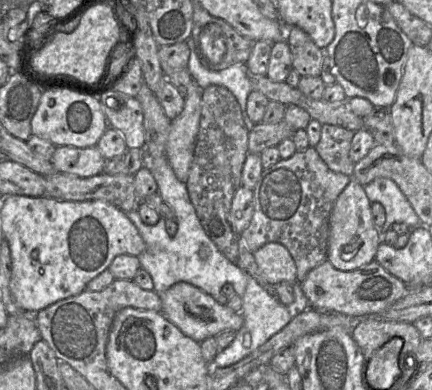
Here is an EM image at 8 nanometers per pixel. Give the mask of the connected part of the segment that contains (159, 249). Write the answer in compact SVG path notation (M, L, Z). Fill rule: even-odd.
M143 151L142 162L142 167L147 168L154 177L163 202L174 210L177 223L176 234L170 236L166 232L164 218L160 217L155 225L147 225L140 219L137 209L125 212L145 243L144 251L137 258L140 266L151 276L153 290L159 294L177 282L186 282L214 297L219 295L224 284L230 283L236 295L242 298L248 276L230 262L207 236L190 201L186 184L177 179L166 155L150 155Z

